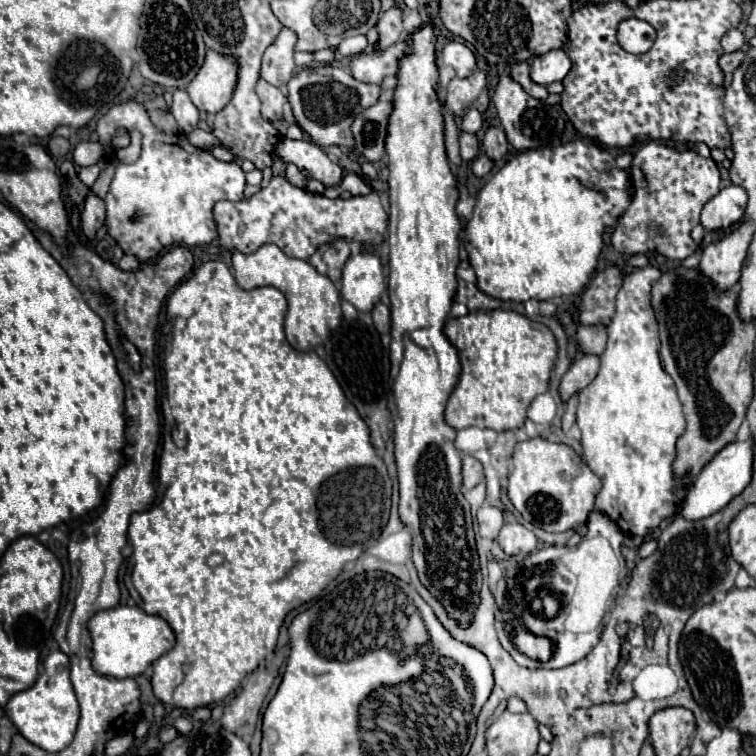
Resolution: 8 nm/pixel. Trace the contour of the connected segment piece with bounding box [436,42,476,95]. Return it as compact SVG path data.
M448 42L436 60L439 70L439 94L445 94L450 82L450 66L456 70L458 78L466 78L474 72L476 60L470 48L466 48L462 42Z

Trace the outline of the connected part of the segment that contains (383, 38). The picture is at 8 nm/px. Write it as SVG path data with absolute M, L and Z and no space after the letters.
M398 8L382 12L376 30L378 30L378 44L376 44L378 50L386 50L394 46L398 40L406 36L406 30L402 26L402 12Z

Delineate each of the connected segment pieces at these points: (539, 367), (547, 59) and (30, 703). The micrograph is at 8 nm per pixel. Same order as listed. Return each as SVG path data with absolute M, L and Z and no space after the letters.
M492 310L490 314L468 312L462 318L450 318L444 334L458 350L462 364L458 384L446 404L446 424L456 430L468 426L496 432L520 428L530 402L548 390L550 372L558 354L554 334L544 324L506 310Z
M550 50L542 56L536 56L530 68L532 68L530 78L540 86L548 86L552 82L564 80L564 76L570 70L570 60L564 50Z
M60 650L52 652L44 660L44 670L38 676L38 680L34 682L34 686L14 694L8 700L8 704L4 706L4 714L12 720L16 730L28 742L36 744L38 748L42 748L46 752L60 752L62 748L66 748L74 738L76 724L78 724L78 718L80 718L76 694L74 694L74 688L72 688L72 682L70 682L68 656Z

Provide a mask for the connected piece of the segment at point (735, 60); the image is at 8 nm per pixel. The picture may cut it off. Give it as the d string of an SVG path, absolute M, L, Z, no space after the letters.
M744 50L724 54L724 56L720 58L720 68L724 70L724 74L732 74L732 72L738 68L738 64L742 62L742 56L746 56L746 52L744 52Z

